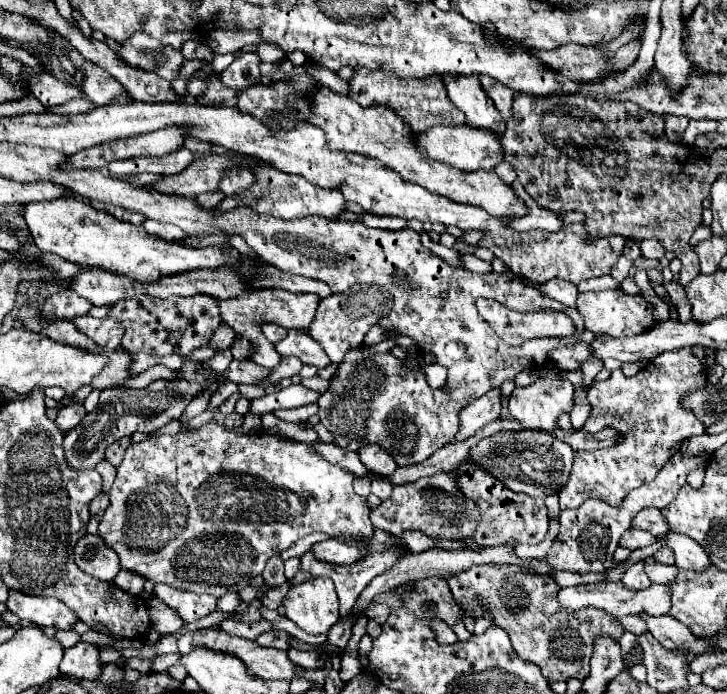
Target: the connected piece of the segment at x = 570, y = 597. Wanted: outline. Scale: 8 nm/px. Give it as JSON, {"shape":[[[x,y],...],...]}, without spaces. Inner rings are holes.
{"shape":[[[601,582],[601,584],[579,584],[571,588],[563,588],[559,592],[559,602],[565,608],[581,610],[581,608],[599,608],[613,616],[625,616],[625,614],[647,614],[647,616],[663,616],[671,608],[671,590],[665,584],[651,584],[645,590],[631,590],[623,582]]]}

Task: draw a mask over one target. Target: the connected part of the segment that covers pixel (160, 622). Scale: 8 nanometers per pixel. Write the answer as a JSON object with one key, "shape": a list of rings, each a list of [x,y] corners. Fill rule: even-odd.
{"shape":[[[153,598],[149,602],[149,616],[151,616],[151,626],[163,636],[173,634],[183,626],[181,616],[167,604],[161,604],[161,600],[157,600],[157,598]]]}

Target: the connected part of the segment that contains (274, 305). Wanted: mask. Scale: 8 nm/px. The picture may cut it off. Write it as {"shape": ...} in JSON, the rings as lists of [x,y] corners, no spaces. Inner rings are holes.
{"shape":[[[263,288],[263,290],[243,292],[229,300],[217,300],[217,304],[219,304],[221,318],[225,320],[225,324],[229,324],[237,332],[237,336],[247,336],[250,341],[254,342],[253,362],[272,369],[279,365],[281,356],[275,351],[273,344],[262,334],[261,324],[275,322],[283,328],[309,328],[309,324],[315,318],[319,300],[321,298],[317,294],[293,294],[293,292],[287,292],[281,288]]]}

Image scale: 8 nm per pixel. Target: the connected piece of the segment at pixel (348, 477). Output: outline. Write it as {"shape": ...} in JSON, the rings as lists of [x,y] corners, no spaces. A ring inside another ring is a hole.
{"shape":[[[207,422],[203,424],[199,430],[189,430],[189,432],[181,432],[177,436],[155,436],[151,440],[139,442],[139,444],[131,444],[123,464],[117,468],[117,478],[111,486],[111,504],[105,510],[101,524],[99,524],[99,536],[119,554],[121,558],[121,568],[123,570],[131,570],[141,574],[143,578],[159,584],[169,584],[173,588],[185,588],[197,594],[213,594],[217,598],[221,598],[227,592],[237,592],[245,586],[249,586],[249,582],[263,572],[265,562],[275,556],[281,554],[283,550],[287,550],[293,542],[297,542],[301,536],[311,534],[311,532],[325,532],[331,538],[337,538],[345,544],[353,544],[357,548],[361,548],[361,552],[365,552],[365,540],[369,540],[369,536],[373,536],[373,524],[369,520],[369,506],[367,500],[357,496],[353,492],[353,474],[343,470],[337,464],[329,464],[325,458],[321,458],[309,444],[305,442],[295,442],[295,440],[285,440],[279,438],[275,434],[269,432],[255,432],[255,434],[245,434],[245,436],[237,436],[231,434],[223,428],[223,424],[219,422]]]}

